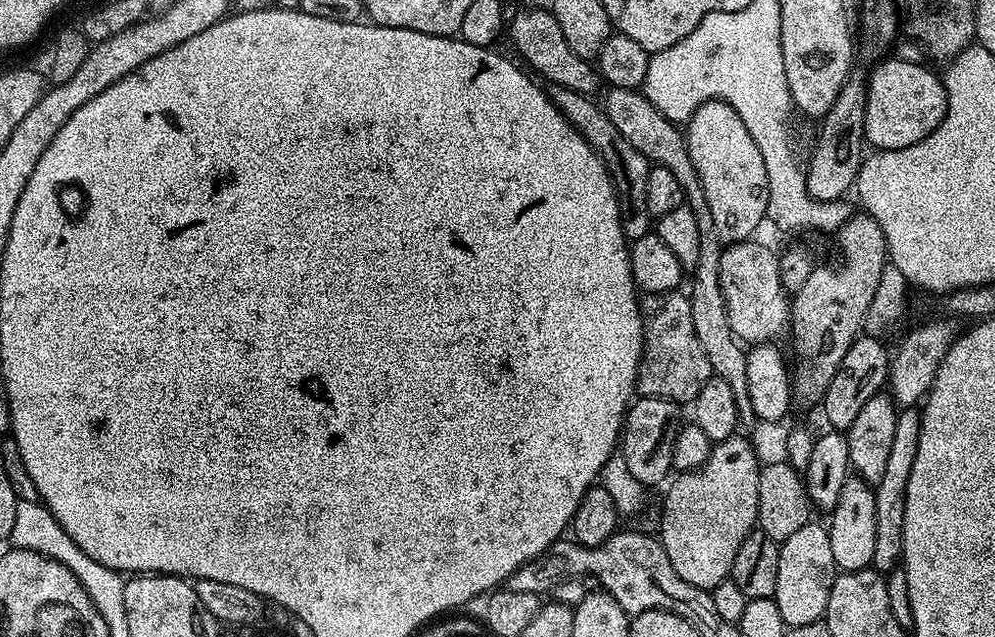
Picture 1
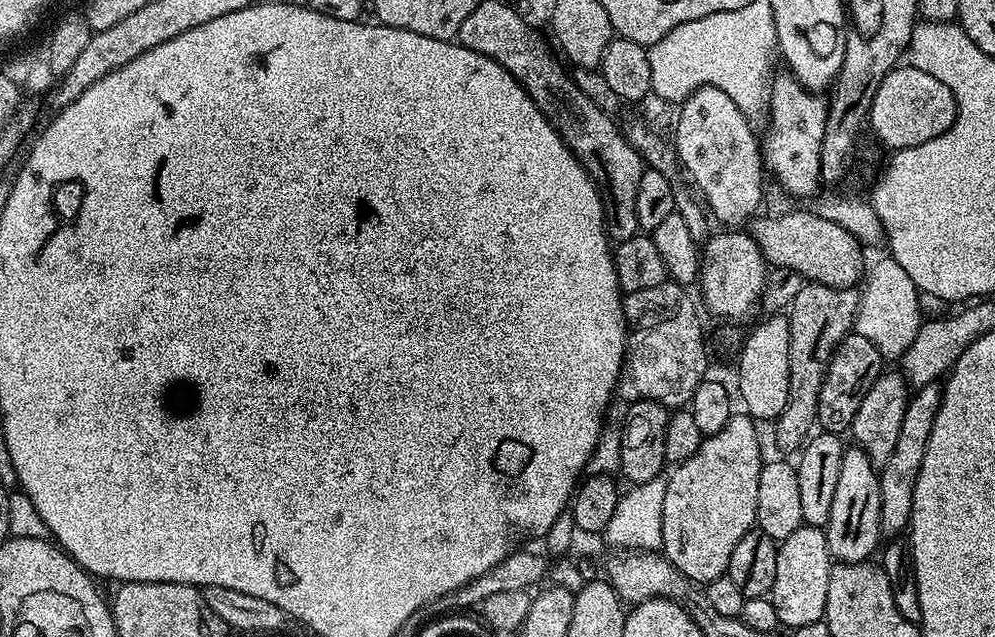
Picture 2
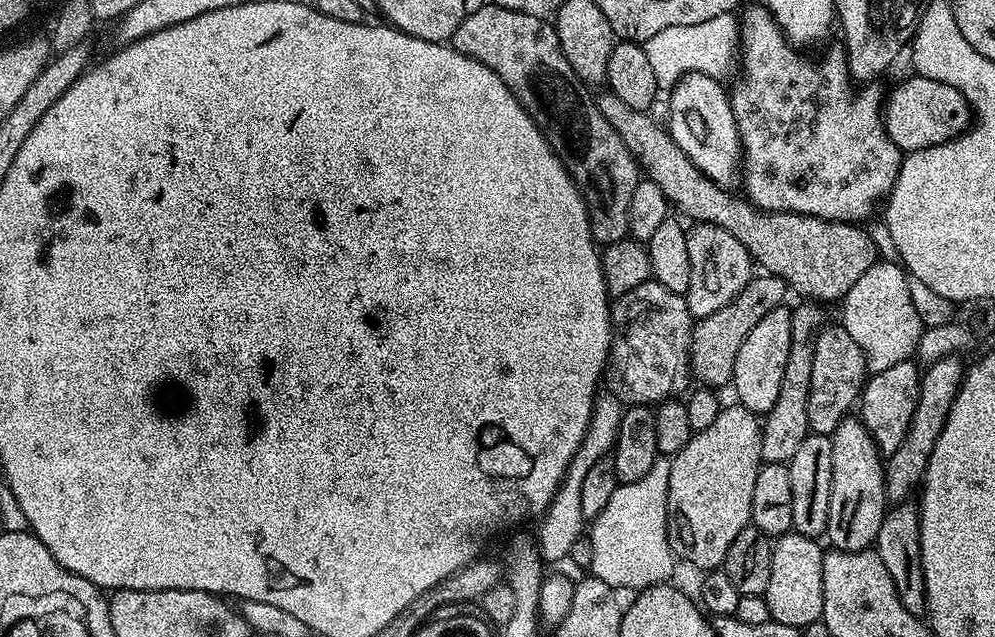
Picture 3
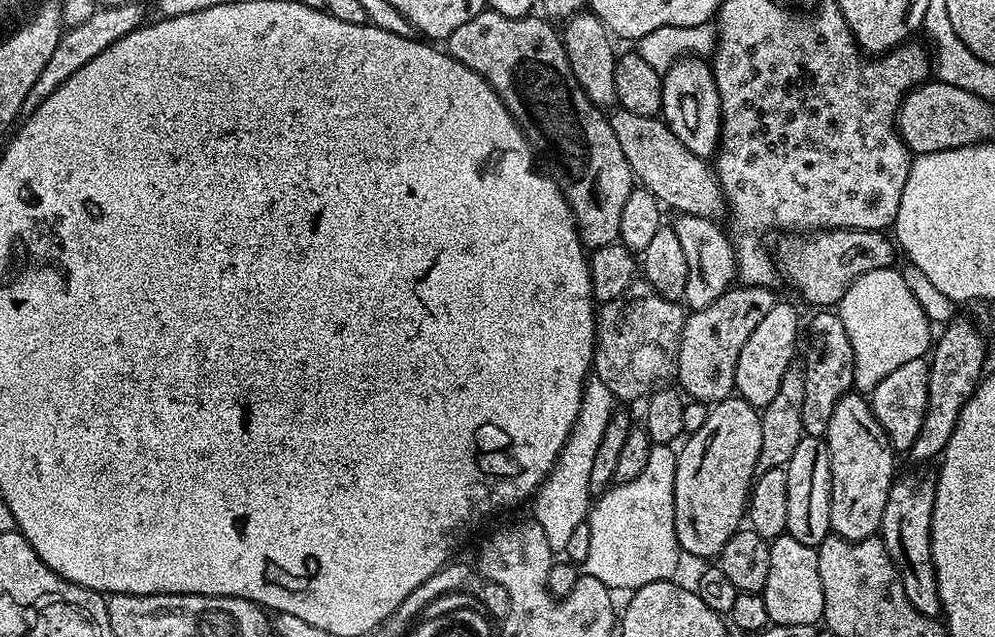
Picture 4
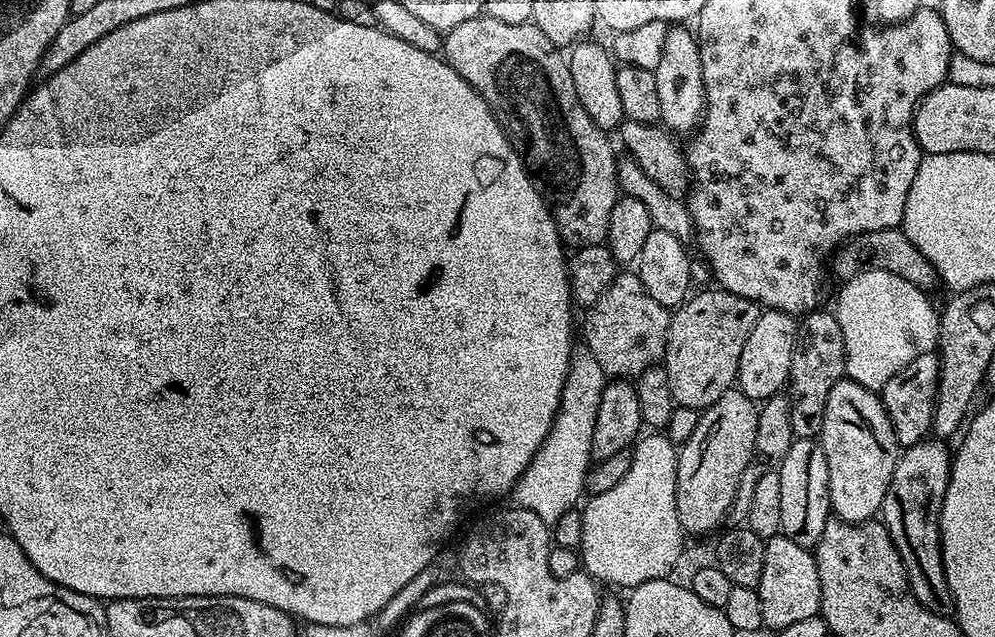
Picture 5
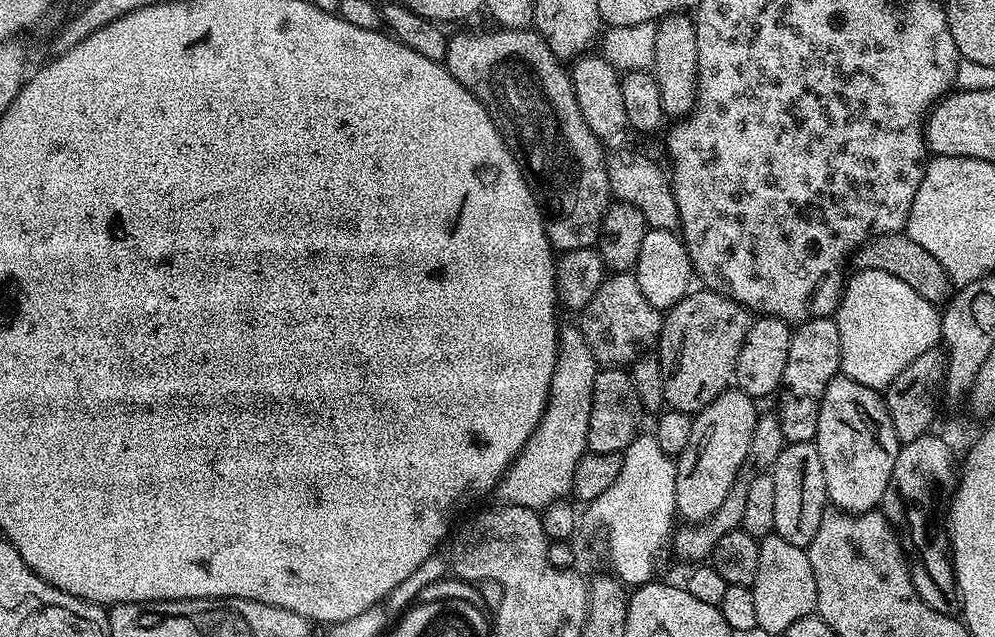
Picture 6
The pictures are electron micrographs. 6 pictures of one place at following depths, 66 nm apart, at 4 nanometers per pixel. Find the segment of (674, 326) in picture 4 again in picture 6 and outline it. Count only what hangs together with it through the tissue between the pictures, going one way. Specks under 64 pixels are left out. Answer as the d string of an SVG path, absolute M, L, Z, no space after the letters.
M632 272L609 275L594 290L594 298L578 313L578 327L594 354L597 365L628 366L645 350L659 341L662 323L661 309L650 306Z

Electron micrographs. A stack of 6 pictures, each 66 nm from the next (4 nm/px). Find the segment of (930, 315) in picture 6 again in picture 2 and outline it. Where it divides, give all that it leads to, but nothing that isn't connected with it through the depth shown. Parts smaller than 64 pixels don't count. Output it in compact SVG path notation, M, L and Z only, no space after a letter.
M885 256L867 269L863 286L854 330L873 342L885 359L903 357L924 321L919 289L891 256Z

